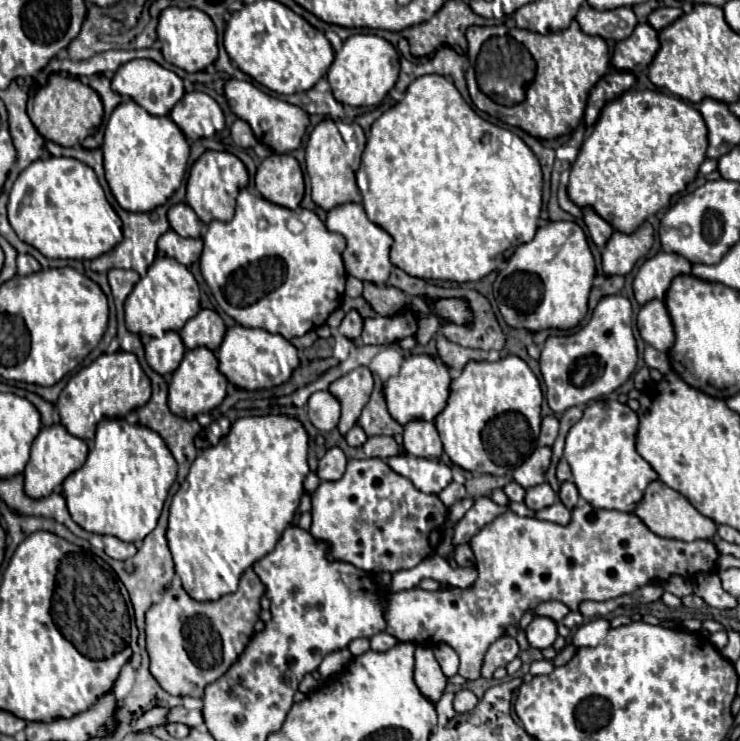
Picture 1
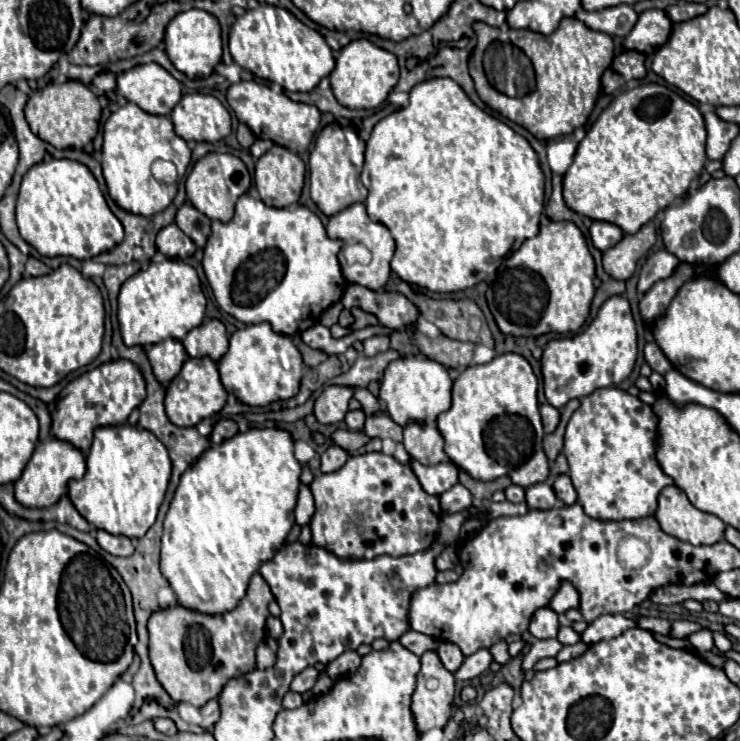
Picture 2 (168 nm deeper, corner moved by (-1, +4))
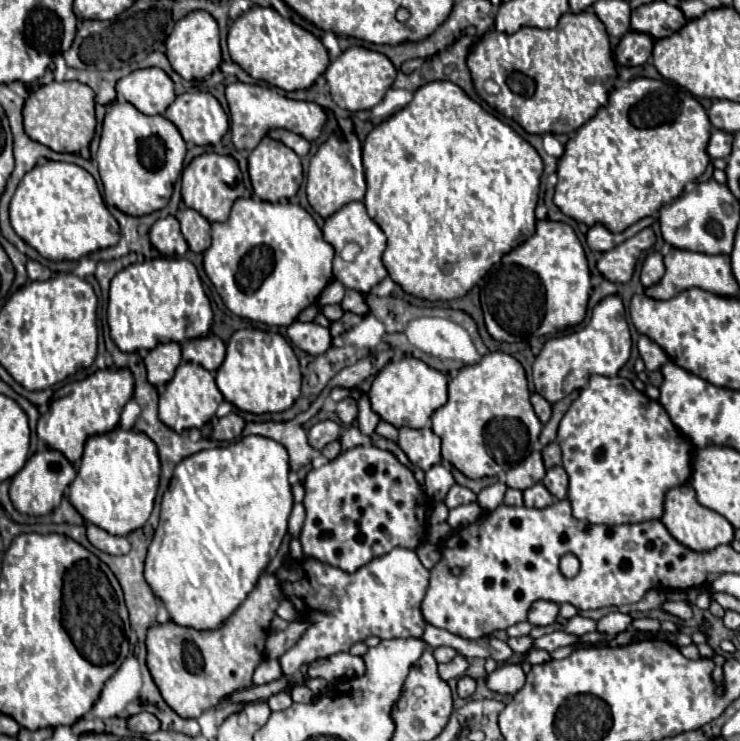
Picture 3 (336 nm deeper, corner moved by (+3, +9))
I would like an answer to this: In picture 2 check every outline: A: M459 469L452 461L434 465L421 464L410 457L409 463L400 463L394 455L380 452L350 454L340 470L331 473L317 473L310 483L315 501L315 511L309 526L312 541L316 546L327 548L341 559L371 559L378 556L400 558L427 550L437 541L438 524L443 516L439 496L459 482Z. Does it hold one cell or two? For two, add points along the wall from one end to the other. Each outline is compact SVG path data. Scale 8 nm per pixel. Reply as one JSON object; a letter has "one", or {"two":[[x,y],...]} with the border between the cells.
{"A":{"two":[[409,463],[409,467],[420,486],[426,492],[438,497]]}}

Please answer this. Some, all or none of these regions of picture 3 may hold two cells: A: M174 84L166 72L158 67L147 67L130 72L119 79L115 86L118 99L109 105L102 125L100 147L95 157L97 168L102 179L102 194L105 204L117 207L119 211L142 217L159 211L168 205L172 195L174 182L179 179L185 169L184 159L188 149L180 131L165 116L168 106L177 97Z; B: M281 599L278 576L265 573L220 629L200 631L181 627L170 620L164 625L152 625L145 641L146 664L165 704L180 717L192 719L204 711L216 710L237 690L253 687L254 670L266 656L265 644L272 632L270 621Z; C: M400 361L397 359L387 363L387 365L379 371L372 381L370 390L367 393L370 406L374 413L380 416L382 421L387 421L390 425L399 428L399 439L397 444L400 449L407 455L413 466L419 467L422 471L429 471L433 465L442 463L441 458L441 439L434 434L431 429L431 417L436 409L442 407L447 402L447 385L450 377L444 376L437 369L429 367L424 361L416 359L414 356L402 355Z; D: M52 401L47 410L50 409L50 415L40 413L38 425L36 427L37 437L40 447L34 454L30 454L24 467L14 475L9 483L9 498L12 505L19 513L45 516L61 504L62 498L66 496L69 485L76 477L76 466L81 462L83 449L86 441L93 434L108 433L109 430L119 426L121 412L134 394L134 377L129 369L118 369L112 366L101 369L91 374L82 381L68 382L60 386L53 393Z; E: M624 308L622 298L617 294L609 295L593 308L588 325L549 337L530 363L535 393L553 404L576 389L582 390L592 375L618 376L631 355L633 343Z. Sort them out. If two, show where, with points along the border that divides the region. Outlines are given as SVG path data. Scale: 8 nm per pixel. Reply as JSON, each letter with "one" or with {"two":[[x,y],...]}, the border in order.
{"A":{"two":[[118,99],[125,99],[145,114],[161,114],[164,116]]},"B":"one","C":{"two":[[430,426],[423,426],[421,428],[402,426],[399,428]]},"D":{"two":[[42,447],[58,450],[76,465]]},"E":"one"}

